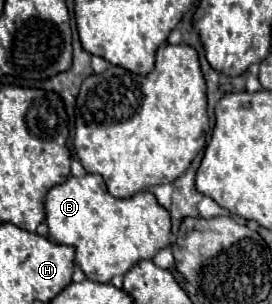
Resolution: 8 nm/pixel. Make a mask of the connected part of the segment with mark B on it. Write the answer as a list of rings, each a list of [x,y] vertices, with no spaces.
[[[87,174],[81,178],[69,176],[63,184],[53,186],[45,196],[45,212],[49,224],[49,238],[57,244],[75,248],[75,264],[83,268],[85,276],[93,282],[111,282],[113,276],[125,274],[139,260],[153,258],[161,248],[169,246],[171,216],[151,192],[137,192],[131,198],[115,198],[109,194],[105,180],[99,174]]]

